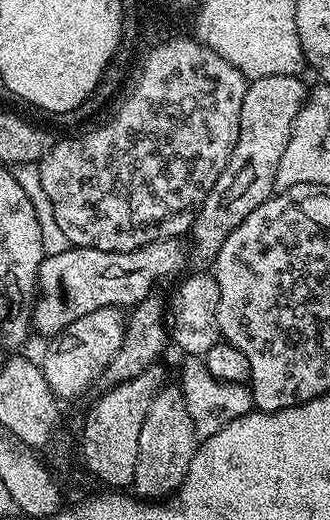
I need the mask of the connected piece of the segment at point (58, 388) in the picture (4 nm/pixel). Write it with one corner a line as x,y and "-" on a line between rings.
102,308
93,310
93,314
85,314
85,318
77,318
77,322
69,325
58,338
43,352
41,367
45,382
53,390
60,401
75,400
91,383
102,377
103,371
113,360
113,354
123,345
127,333
128,317
124,309

